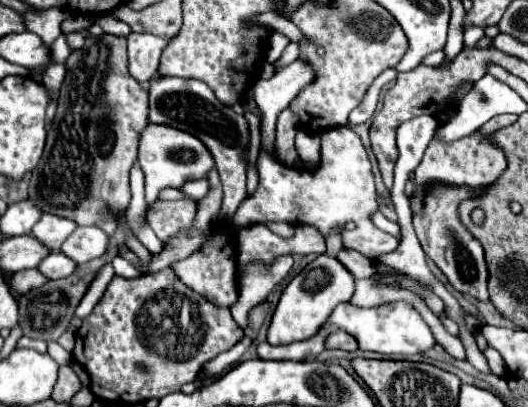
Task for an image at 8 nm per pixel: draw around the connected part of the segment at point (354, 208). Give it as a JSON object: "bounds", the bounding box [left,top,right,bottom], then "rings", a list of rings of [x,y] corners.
{"bounds":[233,127,399,259],"rings":[[[333,127],[323,131],[321,143],[321,165],[315,171],[295,169],[279,163],[267,151],[259,151],[257,171],[259,171],[259,187],[253,197],[247,197],[237,209],[233,221],[241,227],[249,227],[255,223],[267,221],[287,221],[291,225],[297,223],[313,223],[323,235],[331,231],[331,227],[341,227],[347,221],[355,221],[357,229],[343,231],[343,245],[353,247],[363,253],[367,259],[377,259],[381,253],[391,253],[399,245],[395,235],[389,235],[377,229],[369,221],[369,213],[377,209],[377,193],[375,178],[372,172],[369,155],[359,139],[359,135],[351,127]]]}

